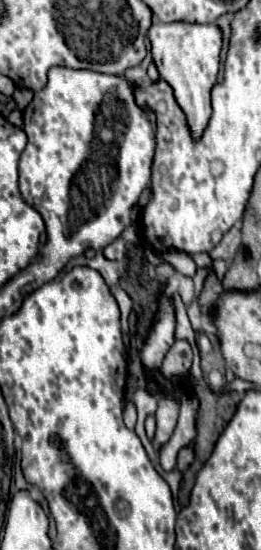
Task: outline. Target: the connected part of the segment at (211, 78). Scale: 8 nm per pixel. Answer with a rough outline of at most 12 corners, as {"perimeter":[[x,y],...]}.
{"perimeter":[[217,25],[149,29],[159,75],[175,89],[193,137],[209,121]]}

